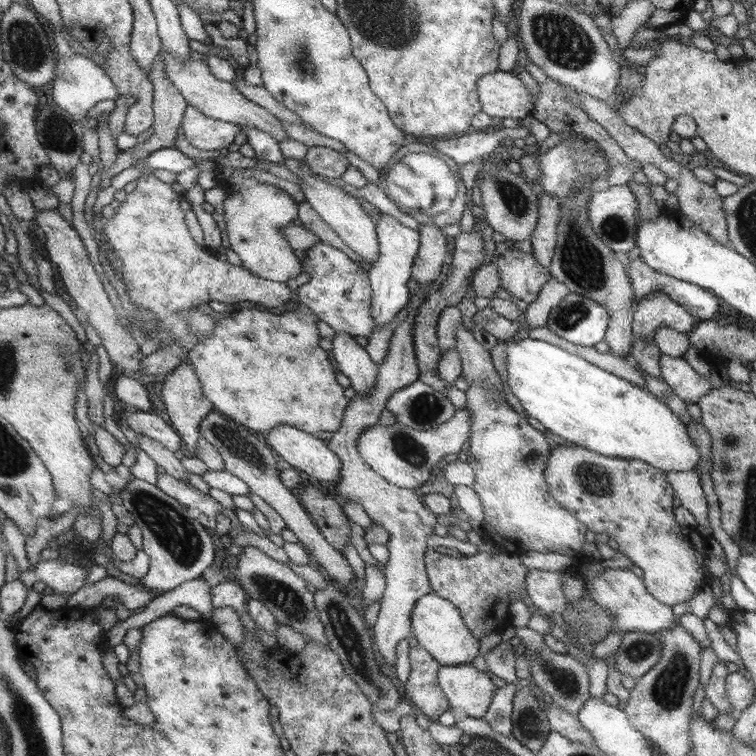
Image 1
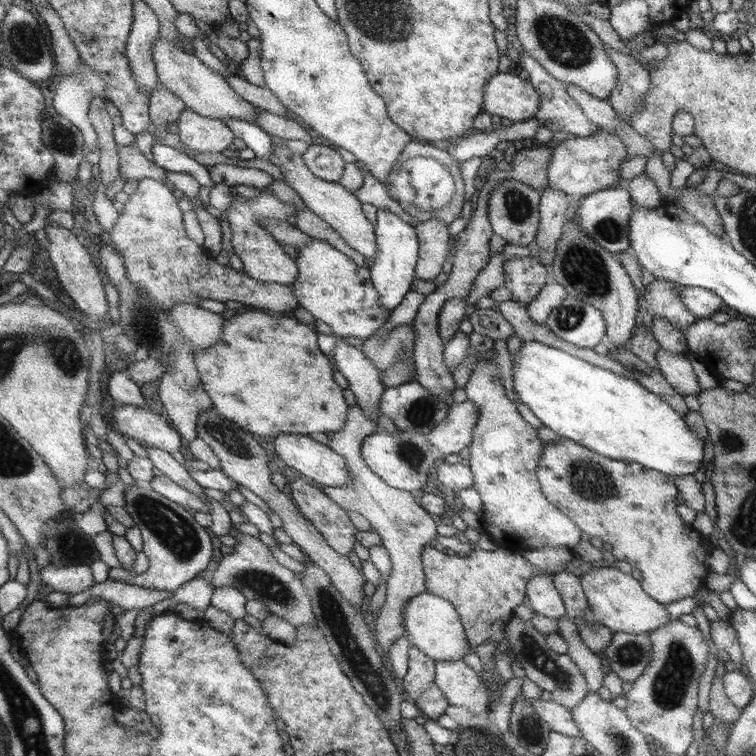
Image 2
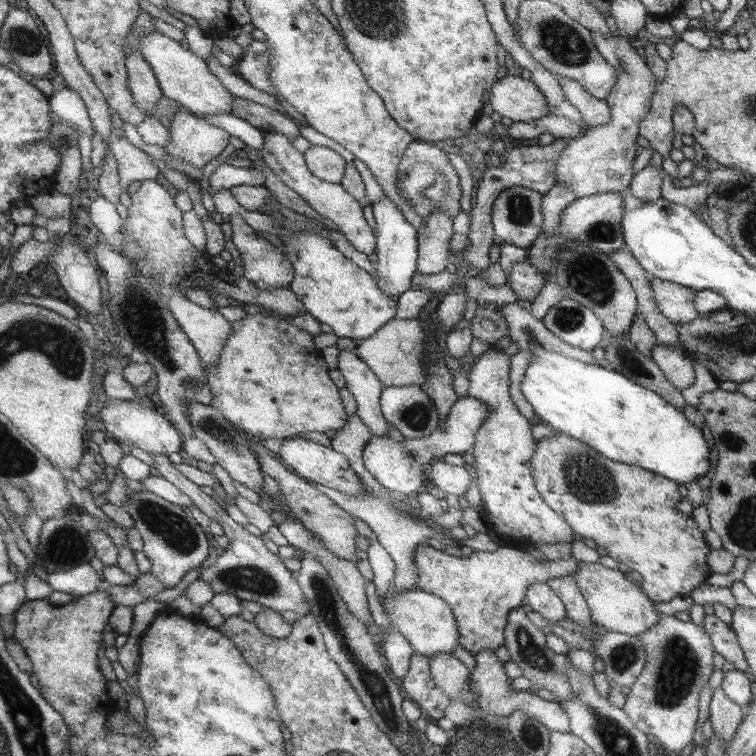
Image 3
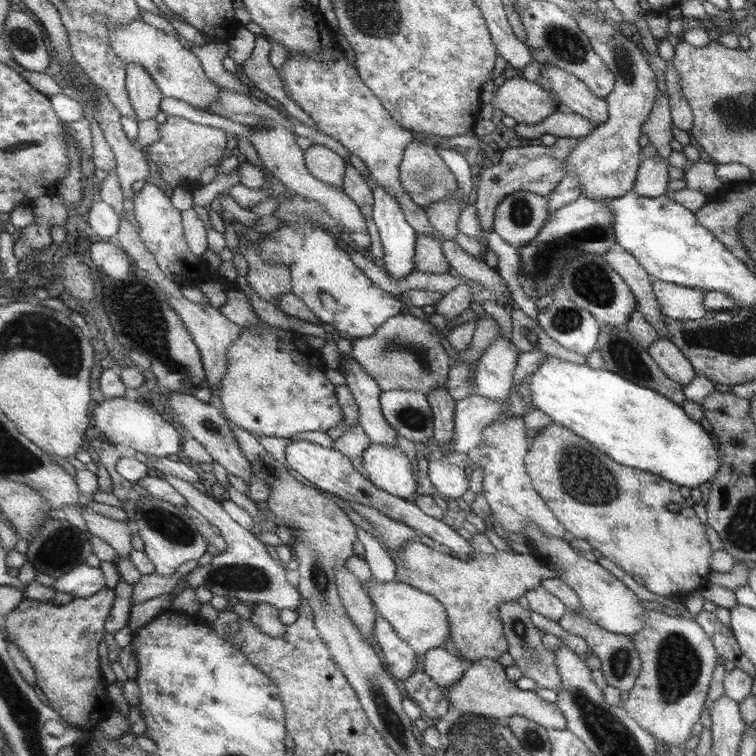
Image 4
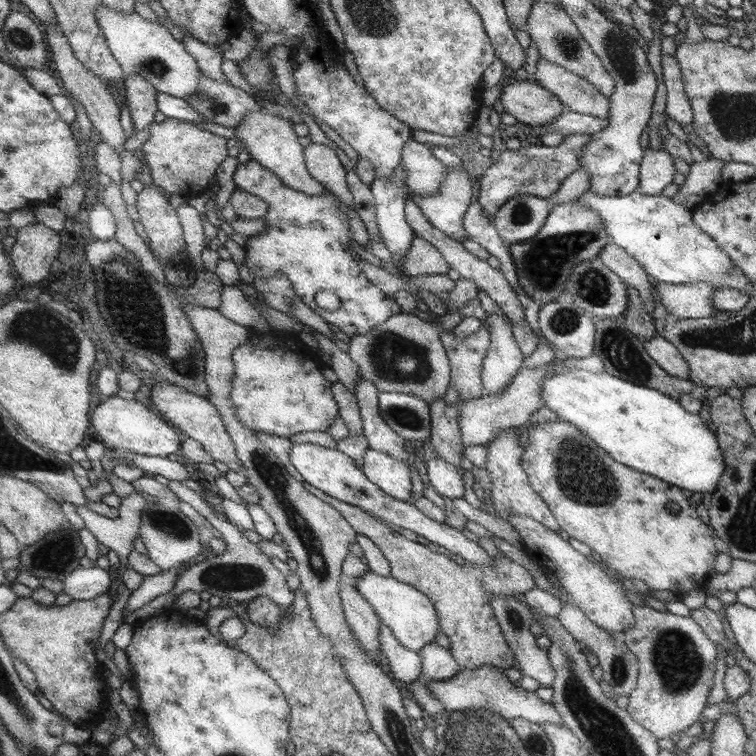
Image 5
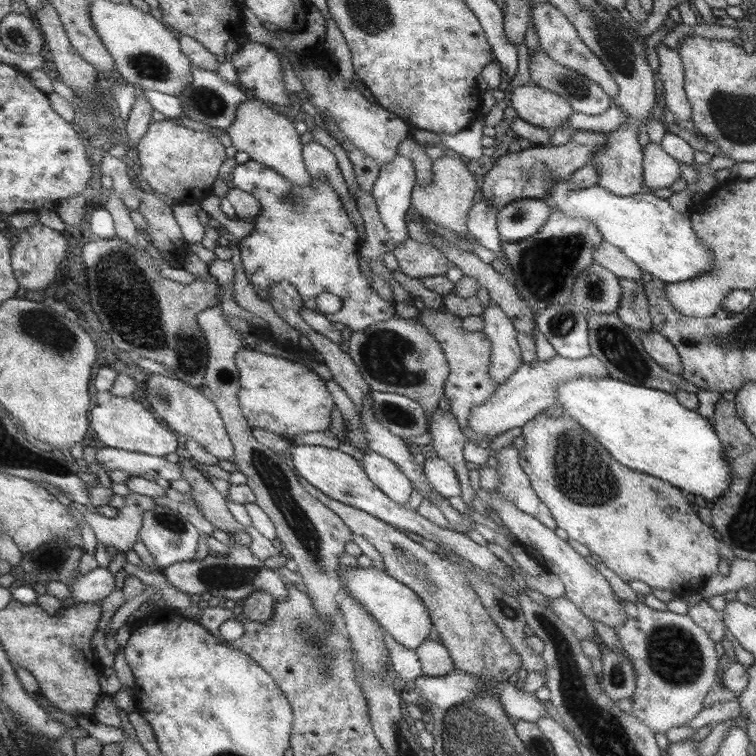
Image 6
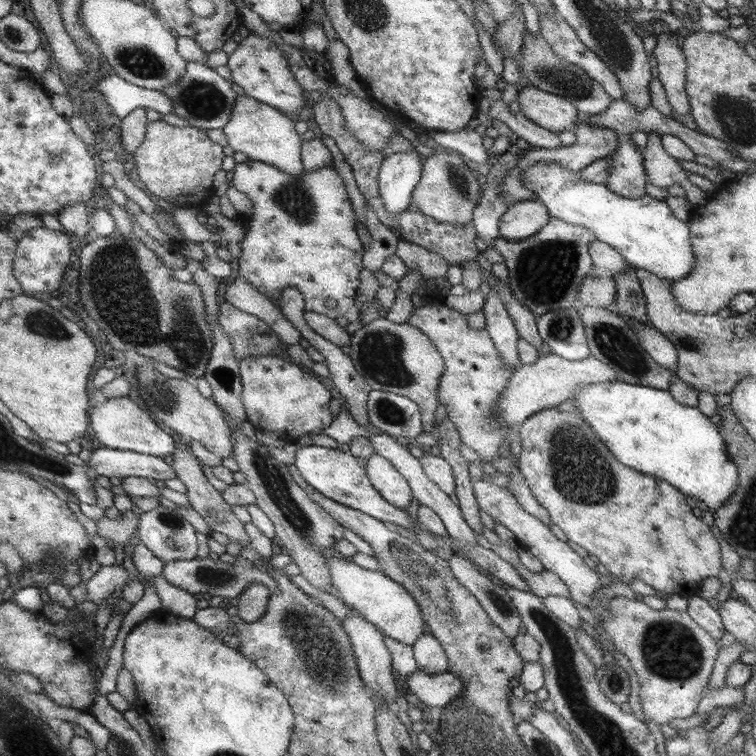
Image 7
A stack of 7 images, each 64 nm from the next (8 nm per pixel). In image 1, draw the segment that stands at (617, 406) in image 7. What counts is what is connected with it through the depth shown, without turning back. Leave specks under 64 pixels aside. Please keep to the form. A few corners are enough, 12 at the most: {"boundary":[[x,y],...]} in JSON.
{"boundary":[[505,342],[508,385],[597,454],[693,470],[687,428],[580,355]]}

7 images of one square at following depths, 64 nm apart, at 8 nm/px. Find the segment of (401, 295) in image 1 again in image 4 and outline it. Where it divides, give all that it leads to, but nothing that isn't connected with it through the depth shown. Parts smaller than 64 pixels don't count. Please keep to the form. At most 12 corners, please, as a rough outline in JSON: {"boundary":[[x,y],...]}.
{"boundary":[[373,183],[372,220],[383,272],[413,272],[416,233],[400,204]]}

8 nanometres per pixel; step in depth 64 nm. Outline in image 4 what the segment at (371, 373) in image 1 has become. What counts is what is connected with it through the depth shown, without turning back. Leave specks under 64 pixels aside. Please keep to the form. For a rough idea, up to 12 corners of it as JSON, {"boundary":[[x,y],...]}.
{"boundary":[[350,356],[341,364],[371,444],[397,445],[381,415],[381,390]]}

